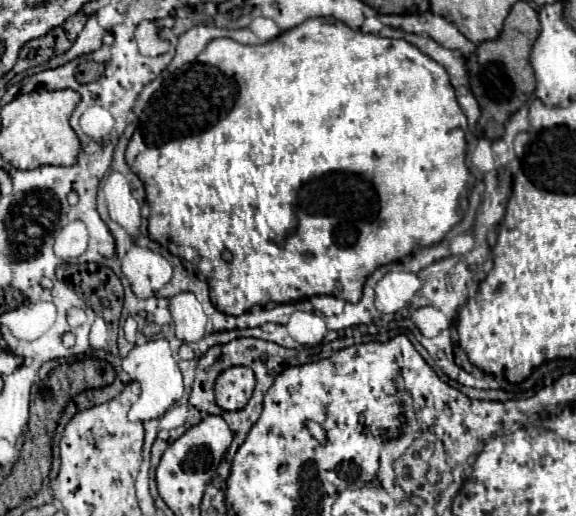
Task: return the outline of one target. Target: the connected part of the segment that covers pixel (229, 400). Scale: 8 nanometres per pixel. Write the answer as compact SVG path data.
M232 366L220 372L214 384L216 404L228 412L244 408L252 396L254 382L254 372L248 366Z

